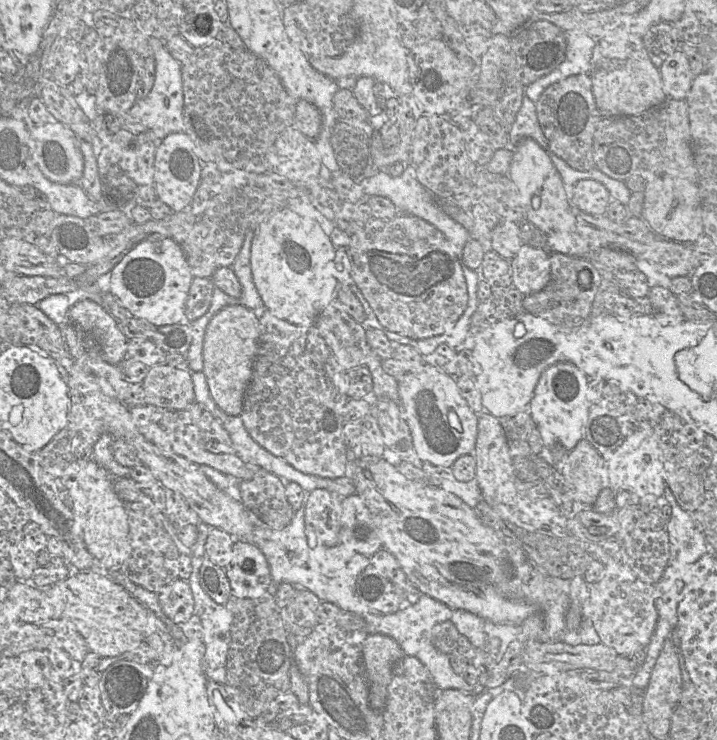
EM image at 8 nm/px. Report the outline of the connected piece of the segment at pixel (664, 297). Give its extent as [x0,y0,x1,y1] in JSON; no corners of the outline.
[647,287,685,325]

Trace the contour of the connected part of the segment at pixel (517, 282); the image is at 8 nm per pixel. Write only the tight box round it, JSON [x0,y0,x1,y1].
[510,244,550,296]

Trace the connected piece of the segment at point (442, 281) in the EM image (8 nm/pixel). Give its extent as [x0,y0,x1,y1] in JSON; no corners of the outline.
[347,214,468,339]

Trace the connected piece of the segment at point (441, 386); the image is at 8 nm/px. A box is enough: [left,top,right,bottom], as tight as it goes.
[398,363,478,468]

